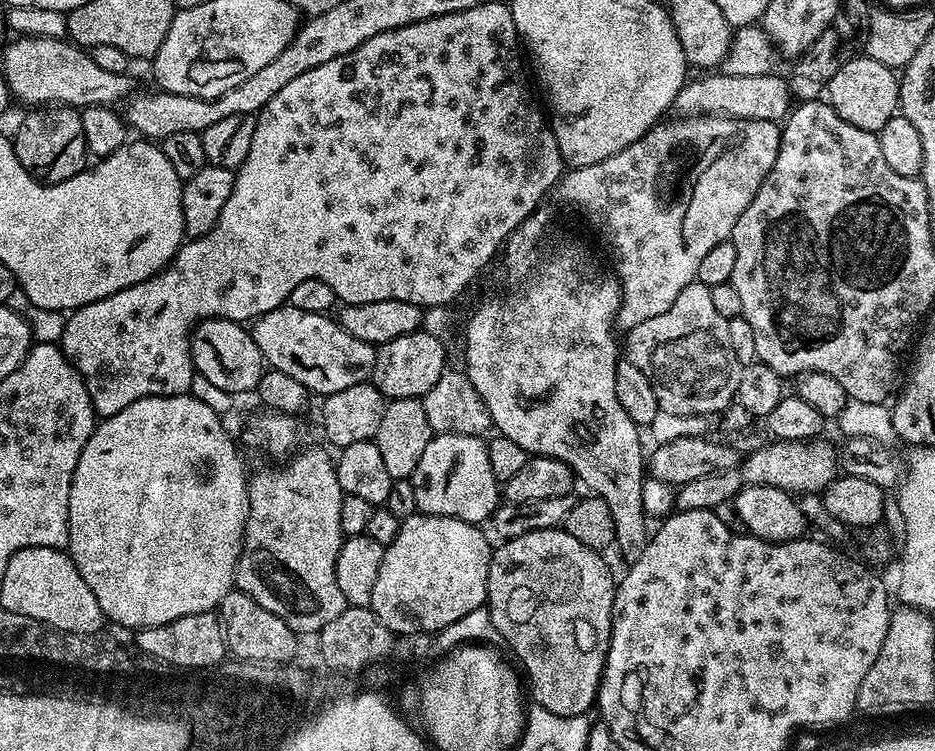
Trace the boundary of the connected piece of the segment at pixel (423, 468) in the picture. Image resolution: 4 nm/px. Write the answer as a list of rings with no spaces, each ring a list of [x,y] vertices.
[[[449,432],[433,435],[418,466],[414,466],[414,474],[410,479],[414,486],[414,498],[418,502],[416,511],[425,516],[445,516],[480,526],[483,525],[483,520],[484,523],[491,521],[497,504],[502,500],[502,492],[494,478],[494,470],[490,470],[488,445],[478,436],[450,434]]]

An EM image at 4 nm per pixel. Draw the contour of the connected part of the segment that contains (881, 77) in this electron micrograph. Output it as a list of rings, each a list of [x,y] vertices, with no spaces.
[[[866,54],[859,55],[845,64],[843,61],[833,71],[826,85],[826,103],[836,111],[838,118],[846,118],[850,126],[858,126],[858,130],[878,134],[882,126],[886,126],[886,122],[890,122],[890,118],[897,115],[900,82],[895,71],[881,70],[882,66],[874,58]]]

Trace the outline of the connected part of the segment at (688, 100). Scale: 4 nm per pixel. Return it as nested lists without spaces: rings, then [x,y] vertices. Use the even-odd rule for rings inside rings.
[[[704,74],[701,80],[689,79],[676,95],[675,111],[680,116],[733,116],[739,120],[780,122],[790,111],[790,84],[777,74],[738,78],[723,74]]]

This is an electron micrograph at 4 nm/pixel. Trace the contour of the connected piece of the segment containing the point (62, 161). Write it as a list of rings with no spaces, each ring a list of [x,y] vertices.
[[[36,106],[25,112],[28,113],[21,118],[16,136],[11,137],[14,154],[24,169],[42,184],[66,182],[66,178],[84,171],[90,153],[80,112],[67,106]]]

